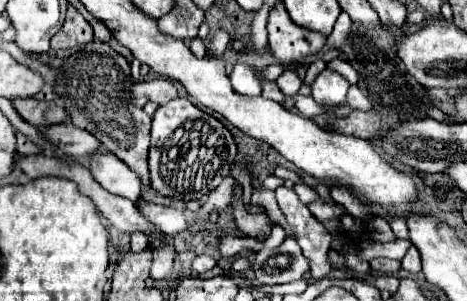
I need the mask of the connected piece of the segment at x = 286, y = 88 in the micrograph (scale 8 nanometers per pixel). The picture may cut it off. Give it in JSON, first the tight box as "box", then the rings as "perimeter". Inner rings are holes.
{"box":[276,69,302,95],"perimeter":[[[286,69],[278,79],[276,79],[276,83],[278,83],[278,87],[282,89],[282,93],[284,95],[296,95],[298,93],[298,89],[300,89],[300,85],[302,85],[302,81],[298,79],[298,75],[296,75],[296,71],[292,71],[292,69]]]}

